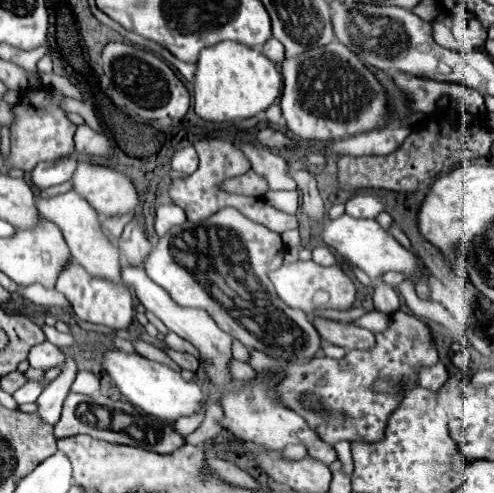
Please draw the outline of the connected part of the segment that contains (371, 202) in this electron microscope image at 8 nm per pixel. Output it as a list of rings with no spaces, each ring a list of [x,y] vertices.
[[[360,193],[360,195],[354,195],[354,197],[350,197],[348,201],[348,209],[350,209],[350,217],[376,217],[380,211],[384,211],[384,207],[382,207],[382,203],[374,197],[374,195],[364,195],[364,193]]]

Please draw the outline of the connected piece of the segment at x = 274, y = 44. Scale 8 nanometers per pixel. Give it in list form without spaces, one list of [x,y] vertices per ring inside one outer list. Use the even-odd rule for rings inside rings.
[[[274,37],[264,43],[262,51],[264,51],[264,55],[270,55],[270,61],[274,61],[274,63],[282,63],[284,61],[284,45],[278,43]]]

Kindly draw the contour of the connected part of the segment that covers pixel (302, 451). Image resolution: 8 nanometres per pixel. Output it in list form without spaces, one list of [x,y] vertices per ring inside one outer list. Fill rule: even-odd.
[[[290,445],[282,451],[284,459],[298,461],[306,457],[306,447],[304,445]]]

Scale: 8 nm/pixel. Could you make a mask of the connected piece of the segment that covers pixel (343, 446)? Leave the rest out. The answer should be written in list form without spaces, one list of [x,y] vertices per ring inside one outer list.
[[[340,441],[334,445],[334,449],[342,463],[344,473],[350,477],[354,469],[350,445],[346,441]]]

